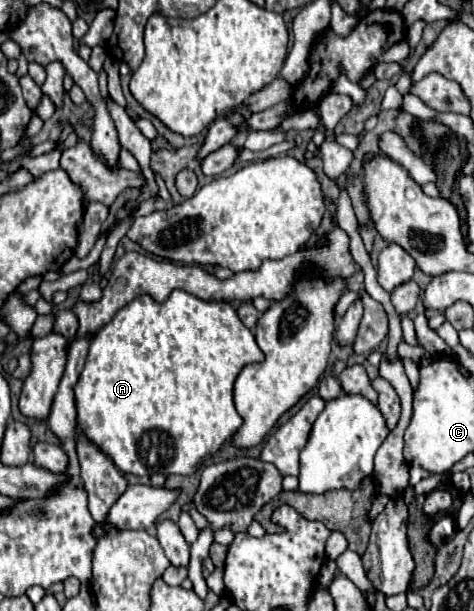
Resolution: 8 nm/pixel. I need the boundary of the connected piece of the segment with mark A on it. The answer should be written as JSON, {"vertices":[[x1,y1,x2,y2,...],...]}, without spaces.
{"vertices":[[173,290,165,302,155,302,151,296,143,294,143,296,135,298,133,302,129,302,125,308,121,308,113,316,113,320,109,324,105,324,91,340,85,368,77,380,77,386,73,388,75,402,77,402,77,426,79,426,79,430,85,430,85,436,93,438,93,442,97,442,97,446,101,446,101,450,105,450,105,454,109,454,109,458,113,458,113,464,123,474,135,474,135,476,151,476,153,472,167,474,167,476,169,474,191,474,191,472,195,472,197,464,205,456,217,452,221,448,221,444,227,442,231,438,231,434,235,434,235,430,241,426,241,416,237,414,235,404,233,404,233,382,243,366,263,362,263,358,265,356,257,348,255,336,251,334,249,328,245,328,241,324,237,312,227,302,203,302,203,300,187,294,185,290]]}

